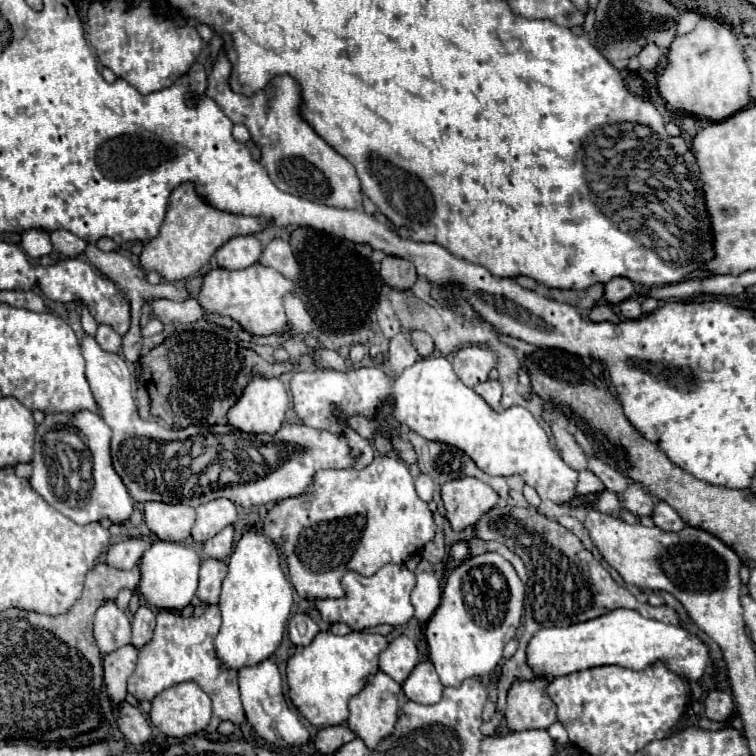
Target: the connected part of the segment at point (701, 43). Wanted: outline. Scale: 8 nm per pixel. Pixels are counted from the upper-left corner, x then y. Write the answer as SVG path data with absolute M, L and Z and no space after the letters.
M702 18L690 34L672 40L666 50L666 58L668 64L664 70L664 82L658 82L658 90L670 108L720 122L752 102L748 94L752 76L744 60L744 52L732 28L722 22Z

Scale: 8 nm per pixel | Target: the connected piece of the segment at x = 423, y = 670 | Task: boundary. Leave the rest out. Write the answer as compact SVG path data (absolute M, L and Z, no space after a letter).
M430 660L418 662L410 676L404 680L402 690L406 698L420 702L420 704L436 704L442 698L442 684Z

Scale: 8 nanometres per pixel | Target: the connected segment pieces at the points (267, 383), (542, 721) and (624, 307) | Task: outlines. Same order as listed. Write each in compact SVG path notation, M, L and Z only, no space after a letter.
M254 374L242 390L238 402L228 410L228 424L250 434L276 434L276 430L284 422L284 414L288 410L288 394L284 382L280 378L264 378Z
M536 676L532 680L514 680L508 690L506 720L510 730L530 730L548 728L556 718L556 704L546 696L548 678Z
M628 298L620 304L620 314L626 318L626 320L636 320L642 316L642 310L640 310L640 300L636 298Z

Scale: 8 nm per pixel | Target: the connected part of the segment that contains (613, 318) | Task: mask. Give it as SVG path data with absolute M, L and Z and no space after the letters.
M608 302L596 304L596 306L590 310L588 318L590 318L592 322L614 322L614 324L620 320Z

